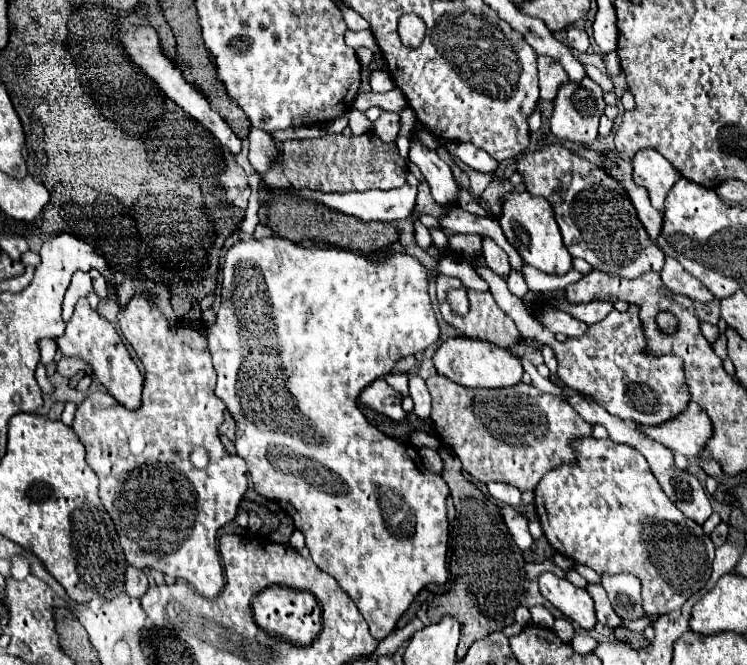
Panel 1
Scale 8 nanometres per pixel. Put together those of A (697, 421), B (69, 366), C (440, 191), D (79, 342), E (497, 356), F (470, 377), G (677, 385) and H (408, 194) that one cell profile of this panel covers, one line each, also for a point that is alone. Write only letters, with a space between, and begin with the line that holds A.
A
B
C
D
E F
G
H

